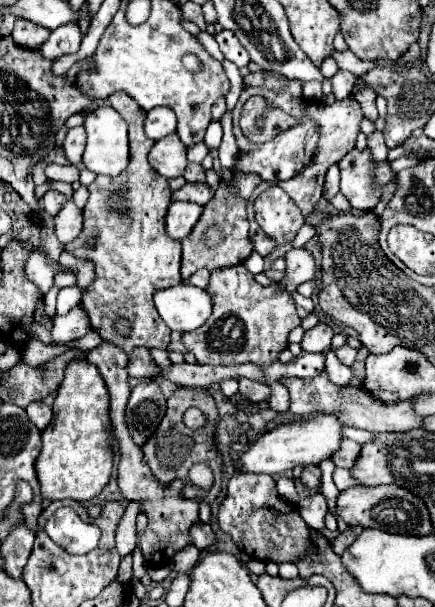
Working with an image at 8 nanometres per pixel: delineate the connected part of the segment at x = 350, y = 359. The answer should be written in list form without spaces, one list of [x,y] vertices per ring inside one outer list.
[[[346,344],[346,346],[342,346],[342,348],[334,348],[334,354],[336,354],[336,358],[338,358],[342,364],[352,366],[352,364],[356,362],[356,354],[358,354],[358,352]]]

